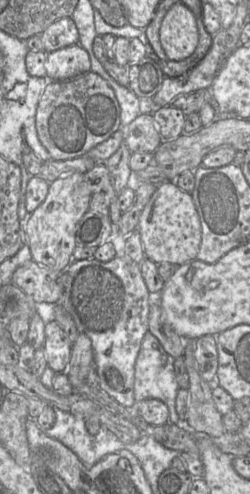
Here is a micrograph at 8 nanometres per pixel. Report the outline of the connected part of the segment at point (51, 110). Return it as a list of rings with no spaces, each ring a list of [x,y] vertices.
[[[89,71],[72,79],[48,81],[36,111],[36,130],[53,160],[82,157],[121,127],[120,106],[113,89]]]

